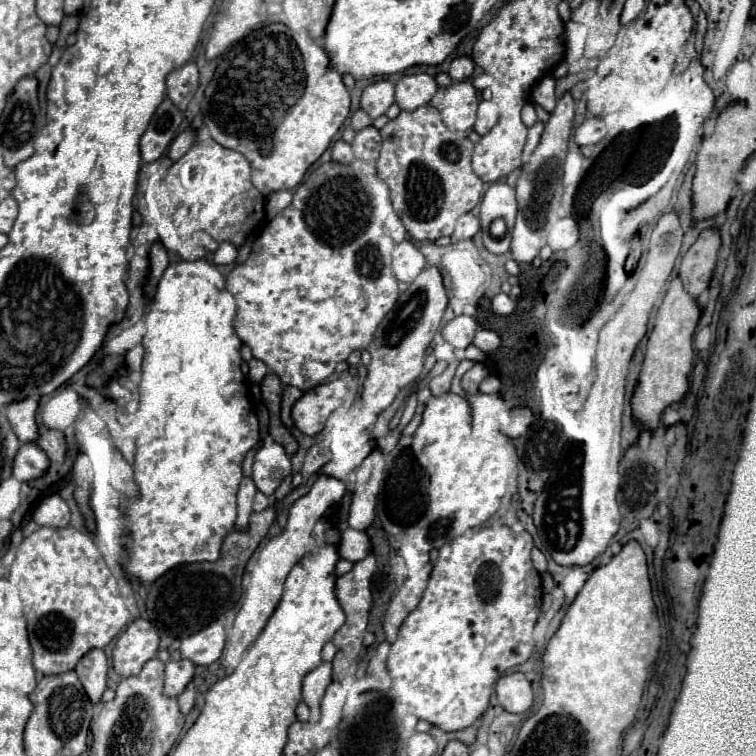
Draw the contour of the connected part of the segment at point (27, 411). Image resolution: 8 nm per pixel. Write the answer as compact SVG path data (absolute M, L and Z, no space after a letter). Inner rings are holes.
M33 397L13 401L11 405L7 405L7 419L21 443L29 443L37 439L35 411L37 411L37 399Z

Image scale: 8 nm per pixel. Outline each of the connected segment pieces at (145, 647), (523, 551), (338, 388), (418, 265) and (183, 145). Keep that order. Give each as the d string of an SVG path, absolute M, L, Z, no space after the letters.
M135 619L117 637L113 647L113 669L121 677L141 671L145 661L153 659L159 649L159 633L147 619Z
M505 525L477 529L477 531L473 531L473 537L471 535L459 535L459 537L455 537L453 541L449 541L447 545L443 545L439 549L439 559L437 559L437 563L433 567L429 585L427 585L417 609L411 611L409 617L399 627L397 639L391 645L391 653L387 657L387 671L395 679L397 699L411 715L415 715L417 719L425 719L427 723L431 723L433 727L437 727L441 731L461 731L465 727L471 727L487 711L495 681L501 677L501 673L505 673L505 669L511 669L511 667L515 667L519 663L525 663L529 659L529 655L531 655L531 651L535 647L535 643L533 643L533 627L535 627L535 621L537 621L537 617L541 613L541 577L539 577L537 569L531 563L531 549L533 549L533 539L531 539L531 535L527 531L515 535Z
M343 379L319 383L315 389L305 391L291 409L291 417L297 429L309 437L319 435L325 427L327 417L341 407L345 395L347 395L347 385Z
M405 239L393 249L393 273L399 281L411 283L421 273L423 267L425 267L425 257L413 245L413 241Z
M185 131L185 133L177 135L175 141L169 147L169 159L179 161L179 157L183 157L183 153L187 153L187 149L191 149L193 143L195 143L195 133L193 131Z

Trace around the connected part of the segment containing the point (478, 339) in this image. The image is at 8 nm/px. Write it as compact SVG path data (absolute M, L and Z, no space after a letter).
M481 329L481 331L477 331L475 333L475 339L473 339L473 345L475 347L479 347L481 351L485 351L485 353L491 353L491 351L495 351L497 347L499 347L499 335L495 333L495 331L487 331L487 329Z

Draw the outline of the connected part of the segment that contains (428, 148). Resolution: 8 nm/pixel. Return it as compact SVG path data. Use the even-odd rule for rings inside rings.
M421 105L415 111L401 111L381 129L381 137L383 145L377 159L377 173L389 185L393 209L409 235L415 241L437 241L443 235L451 235L455 231L455 221L479 203L483 191L483 181L471 169L471 139L463 133L449 131L447 125L443 125L441 113L431 105Z

